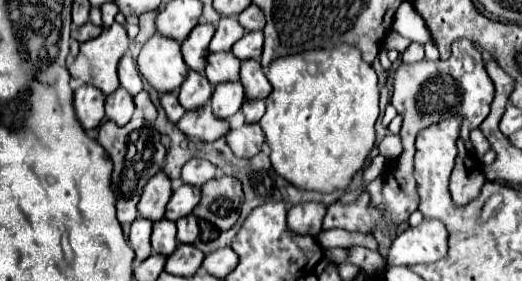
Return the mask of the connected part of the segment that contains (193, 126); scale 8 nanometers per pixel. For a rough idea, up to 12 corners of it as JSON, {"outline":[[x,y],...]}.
{"outline":[[208,104],[188,110],[176,126],[188,138],[214,142],[230,130]]}

